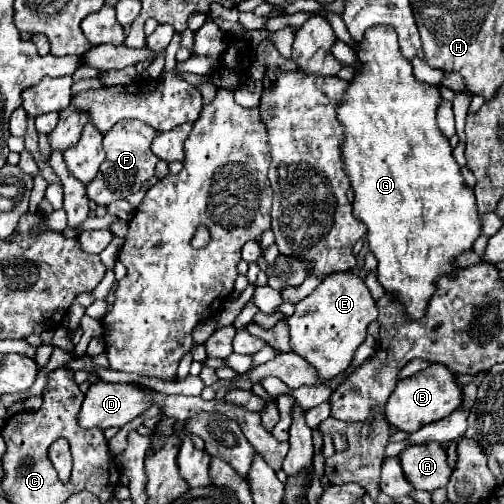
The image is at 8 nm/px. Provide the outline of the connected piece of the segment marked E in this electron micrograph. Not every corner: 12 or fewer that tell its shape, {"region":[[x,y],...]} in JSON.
{"region":[[328,274],[286,322],[322,380],[350,366],[378,308],[358,274]]}

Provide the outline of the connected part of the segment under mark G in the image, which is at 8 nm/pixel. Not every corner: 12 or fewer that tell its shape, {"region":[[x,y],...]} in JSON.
{"region":[[370,28],[338,108],[378,282],[420,320],[482,234],[440,92]]}

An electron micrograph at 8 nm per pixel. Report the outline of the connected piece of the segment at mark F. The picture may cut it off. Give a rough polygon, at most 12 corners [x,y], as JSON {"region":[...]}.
{"region":[[120,120],[86,186],[96,204],[138,192],[154,176],[156,130]]}

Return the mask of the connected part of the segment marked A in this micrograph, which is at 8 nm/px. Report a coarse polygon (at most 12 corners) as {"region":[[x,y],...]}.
{"region":[[438,442],[406,448],[400,464],[416,490],[444,488],[452,474]]}

